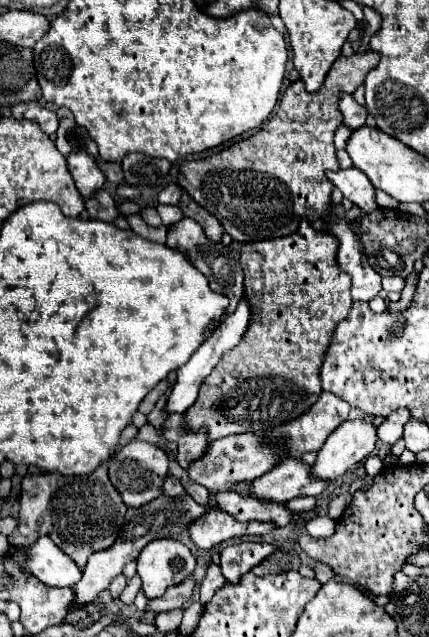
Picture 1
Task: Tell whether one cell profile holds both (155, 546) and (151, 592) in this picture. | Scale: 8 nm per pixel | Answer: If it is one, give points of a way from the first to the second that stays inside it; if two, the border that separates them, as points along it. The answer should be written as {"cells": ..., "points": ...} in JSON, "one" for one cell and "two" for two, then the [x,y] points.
{"cells":"one","points":[[154,585]]}

